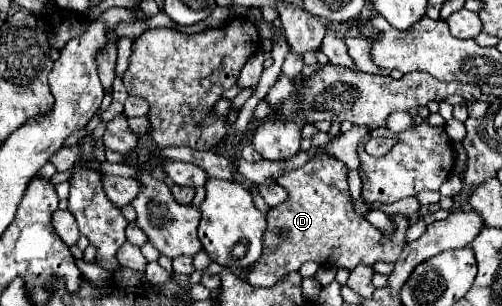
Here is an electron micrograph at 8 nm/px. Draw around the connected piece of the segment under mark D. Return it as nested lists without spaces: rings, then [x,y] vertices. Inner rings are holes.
[[[313,157],[305,167],[283,173],[277,183],[289,191],[289,199],[267,213],[269,225],[263,237],[263,255],[247,277],[251,285],[271,287],[285,273],[299,271],[305,261],[349,271],[353,271],[357,265],[373,267],[377,261],[395,263],[407,245],[405,233],[409,229],[409,217],[391,215],[395,231],[391,237],[387,237],[383,231],[375,229],[361,215],[357,215],[349,193],[347,167],[335,157]],[[279,237],[283,237],[283,241],[279,241]]]

